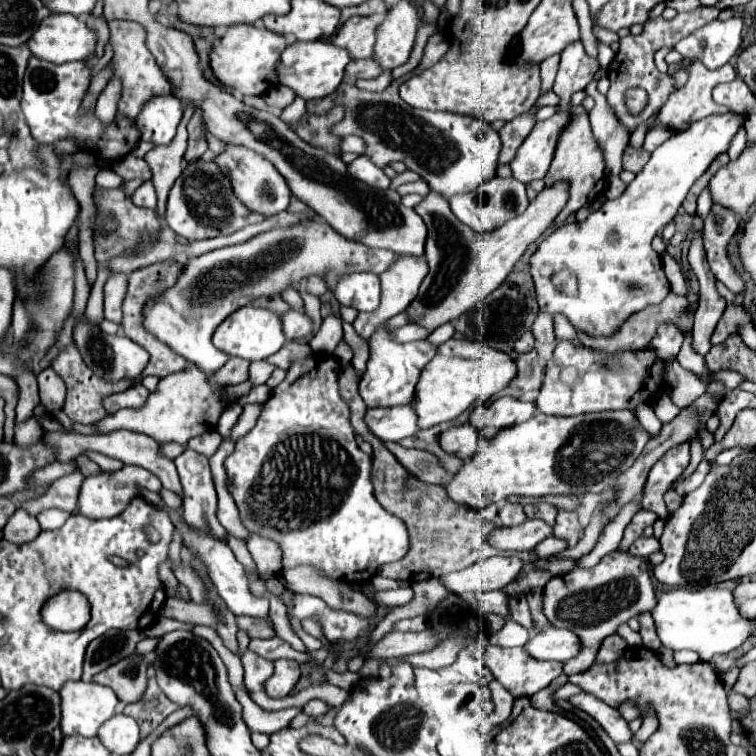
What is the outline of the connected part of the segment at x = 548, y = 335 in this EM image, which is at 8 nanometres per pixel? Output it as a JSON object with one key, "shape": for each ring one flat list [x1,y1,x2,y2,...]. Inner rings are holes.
{"shape":[[539,314,533,322,533,336,537,342,555,342,553,318,549,314]]}

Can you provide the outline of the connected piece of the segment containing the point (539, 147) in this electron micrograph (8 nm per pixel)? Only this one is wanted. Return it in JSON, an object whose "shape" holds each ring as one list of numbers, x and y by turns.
{"shape":[[555,112,549,120,537,122,533,132,527,136,523,146,519,148,519,154,515,156,515,162,511,162,513,178,519,182,531,182,537,178,545,178,559,134,565,130,565,126,571,122,571,114,567,112]]}

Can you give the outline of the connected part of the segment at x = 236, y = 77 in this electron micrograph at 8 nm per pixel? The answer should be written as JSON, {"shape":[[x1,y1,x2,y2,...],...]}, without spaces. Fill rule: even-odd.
{"shape":[[235,24,211,48,209,66,223,86,239,90,245,96,261,96,277,84,275,64,279,62,279,56,285,46,287,42,281,34,275,34,267,28,257,28,253,24]]}

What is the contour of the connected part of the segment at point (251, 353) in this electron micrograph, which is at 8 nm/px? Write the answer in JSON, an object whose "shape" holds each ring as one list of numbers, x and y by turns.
{"shape":[[245,306,239,308,237,312,233,312,229,318,225,318,225,322,221,322,217,326,217,330,213,332,213,344,229,354,229,356,239,356,245,358,249,362,253,360,265,360,271,354,275,354,283,344,285,344,285,334,279,326,279,314,269,312,269,310,261,310,255,306]]}

